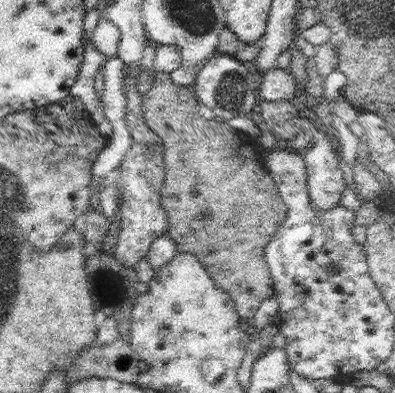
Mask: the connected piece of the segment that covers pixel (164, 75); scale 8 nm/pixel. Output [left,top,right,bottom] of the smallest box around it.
[142,72,288,320]

